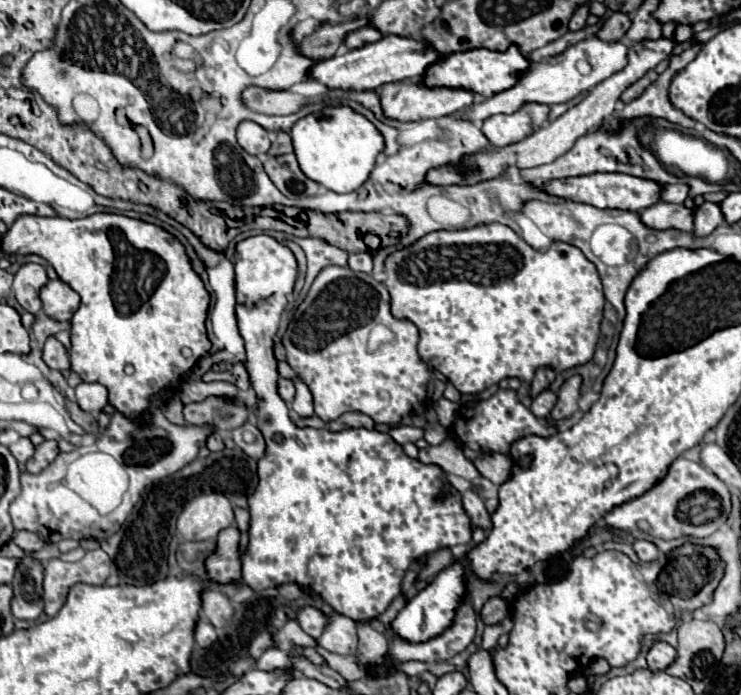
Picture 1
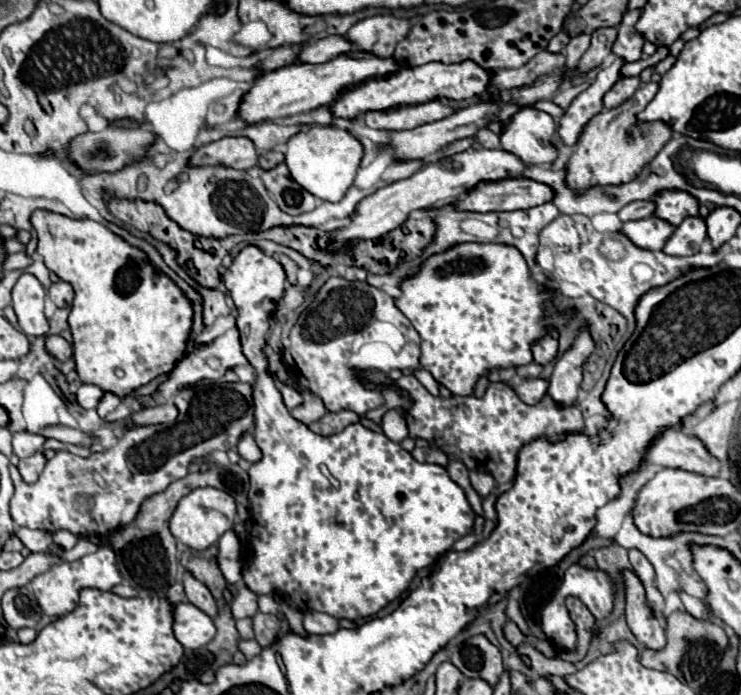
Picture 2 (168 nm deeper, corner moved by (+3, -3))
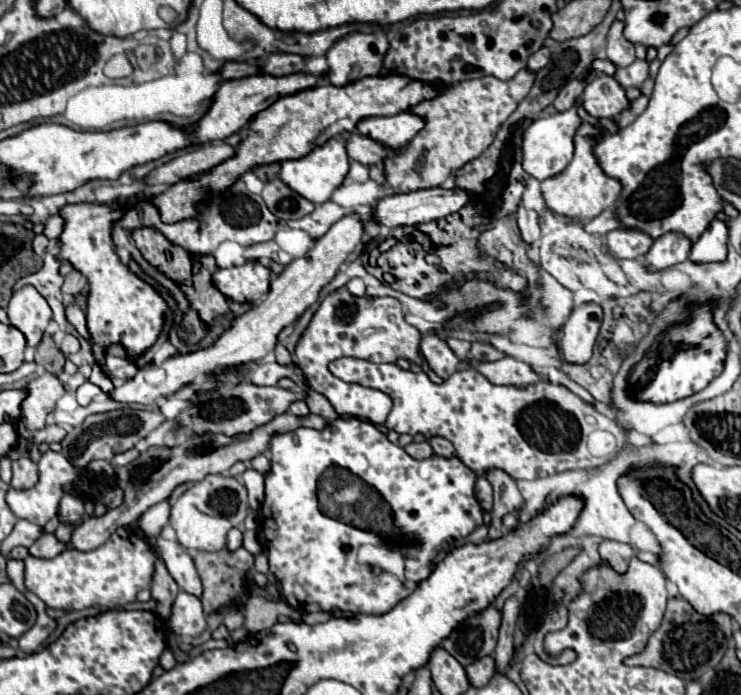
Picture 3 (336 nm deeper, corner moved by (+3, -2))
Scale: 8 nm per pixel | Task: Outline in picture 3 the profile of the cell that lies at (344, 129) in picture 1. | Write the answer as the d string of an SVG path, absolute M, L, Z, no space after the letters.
M333 137L329 139L325 145L315 147L309 155L301 157L301 159L291 159L291 161L283 161L281 163L281 179L283 183L287 183L287 187L291 187L293 191L297 191L299 195L303 195L305 199L309 199L311 203L319 205L329 201L329 197L333 195L333 191L343 183L345 175L349 173L349 157L347 157L347 143L341 137Z

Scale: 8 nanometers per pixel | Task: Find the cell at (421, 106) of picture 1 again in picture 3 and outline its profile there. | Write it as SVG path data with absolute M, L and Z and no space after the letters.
M403 111L391 117L367 117L357 125L357 131L397 151L399 147L405 147L423 127L423 117Z

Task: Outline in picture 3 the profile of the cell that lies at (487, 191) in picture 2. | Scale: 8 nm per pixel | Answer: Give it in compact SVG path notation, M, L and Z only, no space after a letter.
M435 187L435 189L421 189L421 191L413 191L413 193L403 193L403 195L395 195L395 197L383 197L377 211L373 213L373 219L379 223L385 223L389 227L397 227L397 225L419 225L419 223L427 223L427 221L435 221L441 217L447 217L455 211L461 211L469 201L473 199L471 193L463 191L463 189L445 189L445 187Z

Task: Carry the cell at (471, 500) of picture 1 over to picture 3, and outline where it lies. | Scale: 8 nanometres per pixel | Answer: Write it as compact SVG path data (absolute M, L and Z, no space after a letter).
M431 437L431 439L429 439L429 443L431 443L431 447L433 447L433 453L435 453L435 455L439 455L439 457L449 459L449 457L453 457L453 453L455 453L455 449L451 447L451 443L447 443L447 439Z

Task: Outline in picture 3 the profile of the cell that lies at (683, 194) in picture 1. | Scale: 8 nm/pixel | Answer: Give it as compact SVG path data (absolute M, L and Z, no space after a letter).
M605 209L601 211L595 219L591 219L585 227L585 231L589 233L595 233L595 235L603 235L603 233L609 233L613 229L617 229L621 225L621 221L617 219L617 215L611 211L611 209Z

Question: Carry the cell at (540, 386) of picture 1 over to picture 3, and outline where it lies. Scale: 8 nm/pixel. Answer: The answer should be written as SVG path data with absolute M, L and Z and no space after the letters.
M519 205L517 219L519 219L519 229L521 229L521 235L523 235L523 241L525 243L535 243L541 237L541 233L539 233L539 215L535 211L523 209Z

